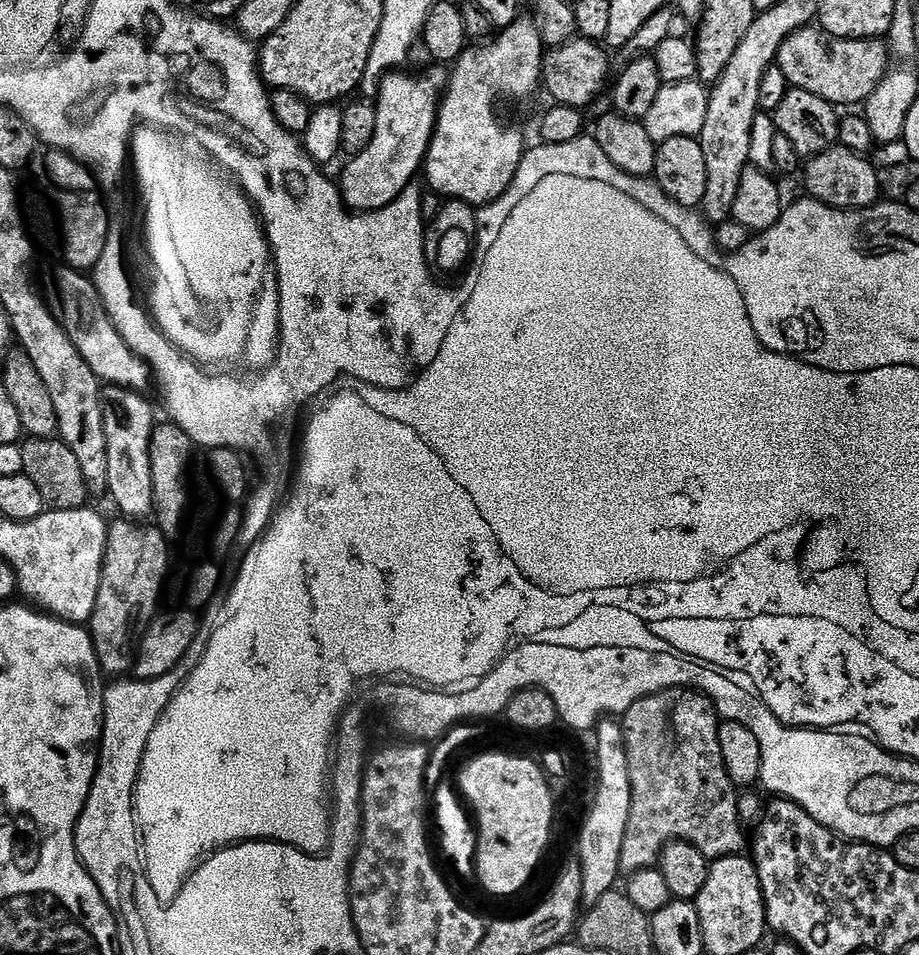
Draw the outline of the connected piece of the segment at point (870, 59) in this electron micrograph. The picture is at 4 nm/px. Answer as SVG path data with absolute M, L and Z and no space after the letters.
M809 26L790 34L776 55L775 65L782 70L789 85L810 94L818 94L833 106L863 105L884 81L889 71L888 48L880 38L842 40L833 38L819 26Z

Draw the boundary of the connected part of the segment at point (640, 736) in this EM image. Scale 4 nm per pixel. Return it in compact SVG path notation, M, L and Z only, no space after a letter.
M695 690L655 692L634 702L630 710L622 713L632 801L626 838L622 838L621 873L631 874L653 867L660 859L660 851L673 840L692 844L709 858L734 856L743 849L740 848L744 844L744 832L740 829L738 792L726 774L722 748L718 746L721 723L715 704L704 693Z

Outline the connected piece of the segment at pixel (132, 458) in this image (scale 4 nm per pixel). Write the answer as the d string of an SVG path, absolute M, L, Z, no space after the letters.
M108 386L103 389L104 429L106 430L106 454L108 455L108 487L107 495L112 495L114 503L120 507L121 517L132 522L144 522L153 515L156 499L150 474L150 438L154 427L152 408L148 405L147 395L131 392L128 388Z

